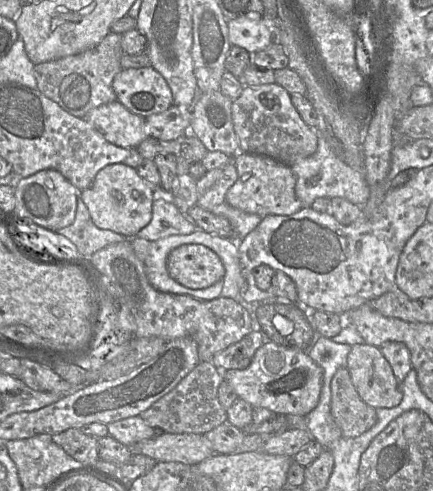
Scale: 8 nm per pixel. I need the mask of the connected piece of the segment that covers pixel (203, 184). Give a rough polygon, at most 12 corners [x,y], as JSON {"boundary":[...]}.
{"boundary":[[233,161],[197,181],[197,205],[212,211],[236,180]]}

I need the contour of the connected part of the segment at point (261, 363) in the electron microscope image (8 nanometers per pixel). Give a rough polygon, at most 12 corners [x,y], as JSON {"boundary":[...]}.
{"boundary":[[266,341],[222,372],[238,398],[307,416],[323,371],[307,350]]}

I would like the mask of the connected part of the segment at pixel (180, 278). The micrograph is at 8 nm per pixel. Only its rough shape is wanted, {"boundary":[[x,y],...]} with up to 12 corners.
{"boundary":[[202,244],[167,257],[172,279],[190,289],[221,280],[220,257]]}

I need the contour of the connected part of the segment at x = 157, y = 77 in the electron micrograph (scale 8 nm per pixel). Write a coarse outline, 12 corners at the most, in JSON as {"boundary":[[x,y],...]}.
{"boundary":[[151,66],[122,69],[117,101],[146,118],[173,105]]}

